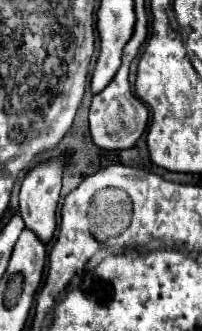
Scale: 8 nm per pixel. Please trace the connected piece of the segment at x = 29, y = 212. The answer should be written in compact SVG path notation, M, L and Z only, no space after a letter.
M64 157L34 167L20 189L20 217L42 243L48 243L56 231L56 207L62 187Z

